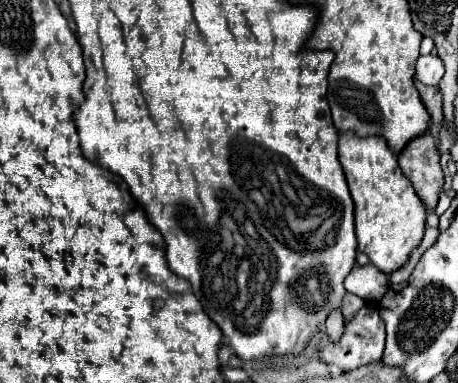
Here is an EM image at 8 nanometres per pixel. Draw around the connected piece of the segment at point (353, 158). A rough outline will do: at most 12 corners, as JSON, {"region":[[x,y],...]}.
{"region":[[381,136],[339,138],[359,252],[385,274],[427,208]]}

